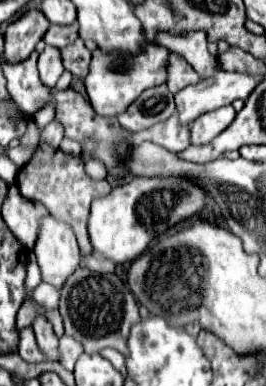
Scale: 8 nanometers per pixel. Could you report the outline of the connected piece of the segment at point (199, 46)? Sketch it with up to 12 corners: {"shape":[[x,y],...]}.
{"shape":[[159,33],[155,43],[179,53],[203,79],[217,59],[205,33],[185,37]]}

